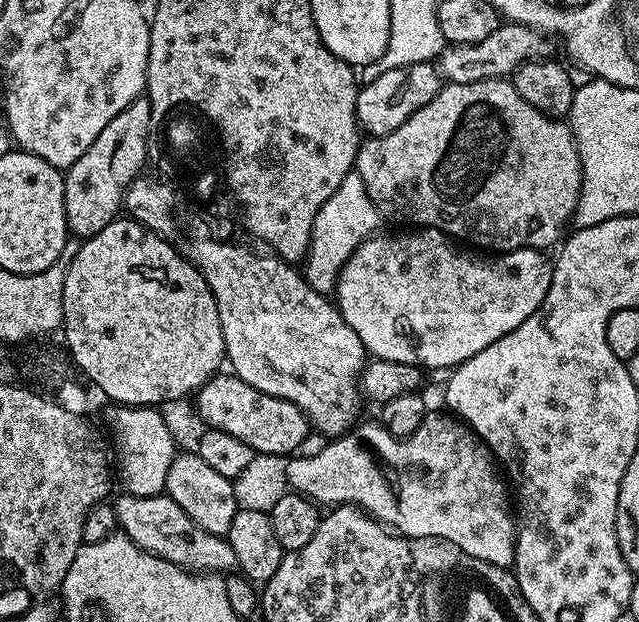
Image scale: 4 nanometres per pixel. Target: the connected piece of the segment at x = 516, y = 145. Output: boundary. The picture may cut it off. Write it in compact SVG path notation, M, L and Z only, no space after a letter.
M485 78L472 84L443 85L442 90L424 108L420 108L400 128L388 132L383 138L367 137L358 147L358 155L354 161L354 170L364 180L364 188L368 188L368 196L372 196L372 204L383 219L391 218L394 222L411 222L414 228L442 230L455 240L461 240L474 248L486 252L505 252L507 250L540 250L546 246L557 247L563 237L562 229L571 225L574 209L582 191L582 165L576 148L574 133L563 119L550 118L544 112L532 108L520 92L516 92L513 81L504 78Z

